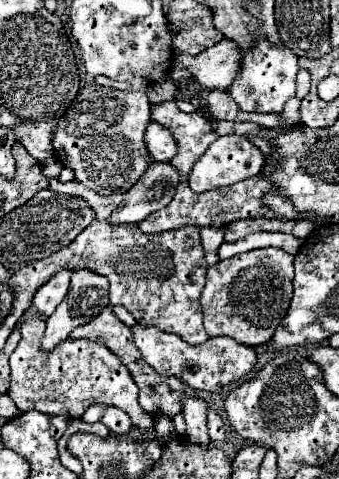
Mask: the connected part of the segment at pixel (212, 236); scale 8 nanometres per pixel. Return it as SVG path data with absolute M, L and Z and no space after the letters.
M202 227L202 229L200 229L200 239L202 239L202 247L204 247L204 253L206 253L206 261L208 261L208 265L216 265L216 263L218 263L216 249L218 249L220 243L224 241L224 237L222 237L222 229Z

